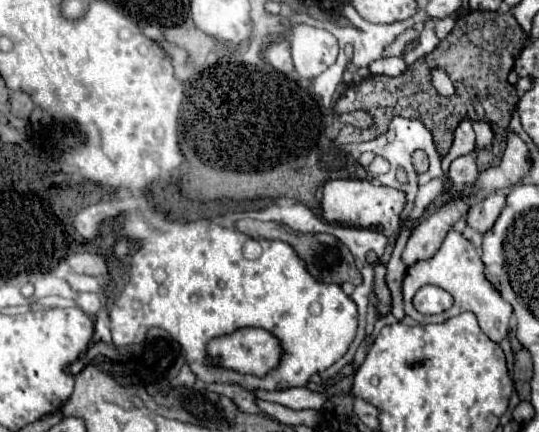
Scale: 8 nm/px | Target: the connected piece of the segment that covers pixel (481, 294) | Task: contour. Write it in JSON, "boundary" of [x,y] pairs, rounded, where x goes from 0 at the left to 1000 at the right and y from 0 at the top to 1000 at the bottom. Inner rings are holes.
{"boundary":[[[833,535],[829,539],[822,567],[814,572],[814,581],[803,590],[796,602],[777,604],[753,627],[751,644],[748,646],[748,688],[751,688],[751,725],[770,738],[774,748],[788,752],[788,748],[822,748],[833,734],[844,734],[852,725],[874,720],[885,743],[892,766],[918,794],[941,785],[944,775],[944,738],[948,738],[948,706],[929,688],[929,678],[918,669],[918,660],[911,650],[904,650],[900,632],[896,632],[900,613],[889,595],[889,586],[881,581],[881,572],[848,535]],[[785,660],[811,660],[826,674],[833,674],[840,683],[840,711],[818,729],[781,729],[763,692],[774,678],[774,669],[781,669]]]}

